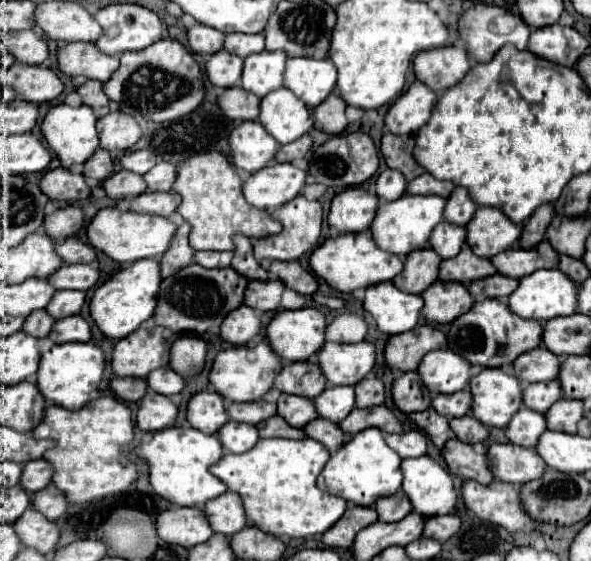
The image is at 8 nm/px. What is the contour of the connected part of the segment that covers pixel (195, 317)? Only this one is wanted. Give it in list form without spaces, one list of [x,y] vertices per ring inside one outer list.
[[[197,252],[195,254],[197,264],[191,264],[179,270],[175,276],[165,278],[159,288],[159,308],[155,310],[153,316],[155,322],[173,332],[191,332],[191,334],[203,334],[209,328],[221,326],[225,316],[243,304],[245,288],[249,282],[247,276],[239,276],[239,272],[235,272],[233,268],[225,268],[231,264],[231,258],[233,258],[231,252]]]

